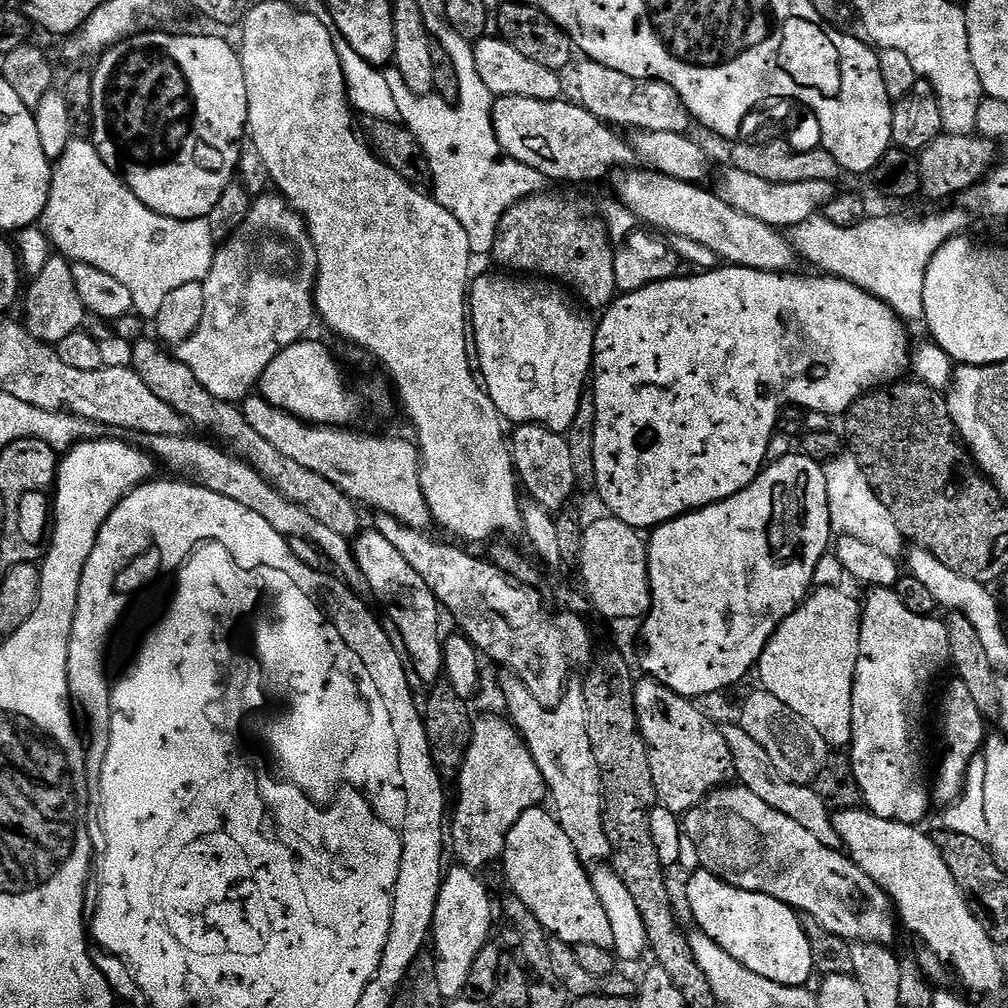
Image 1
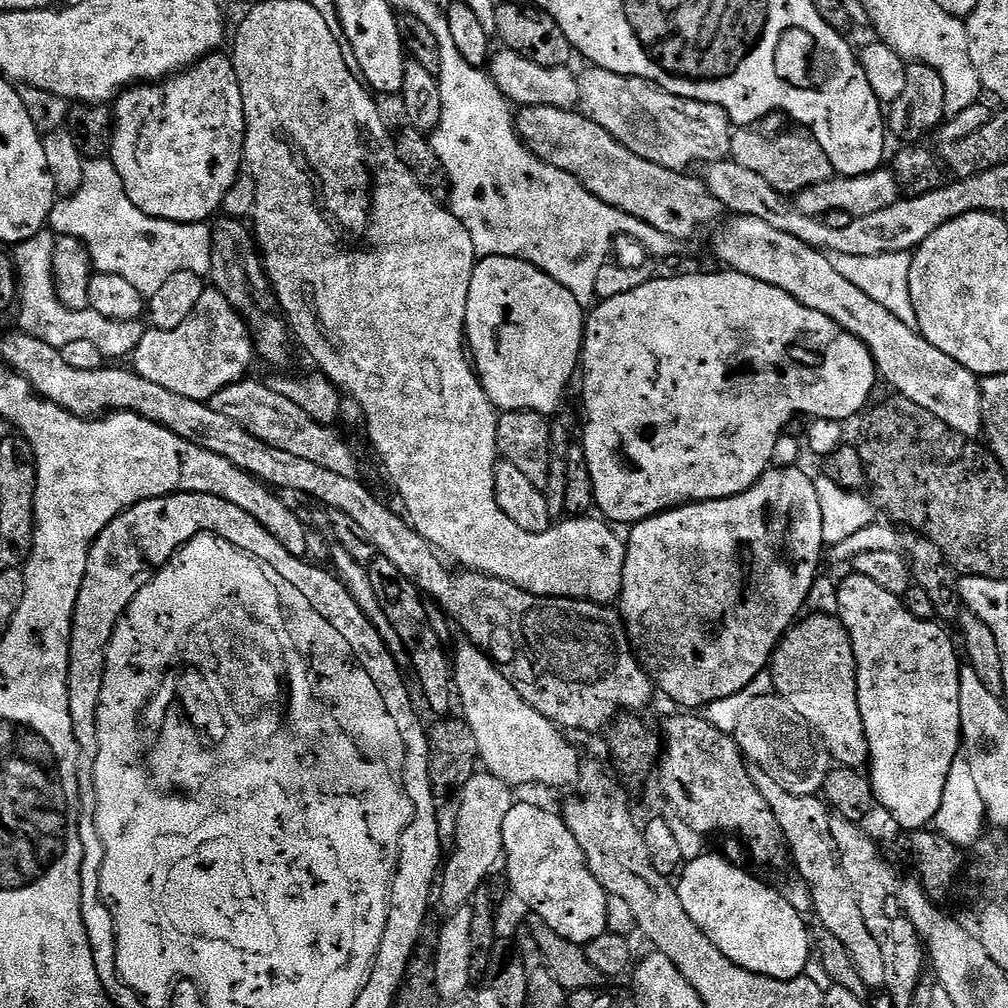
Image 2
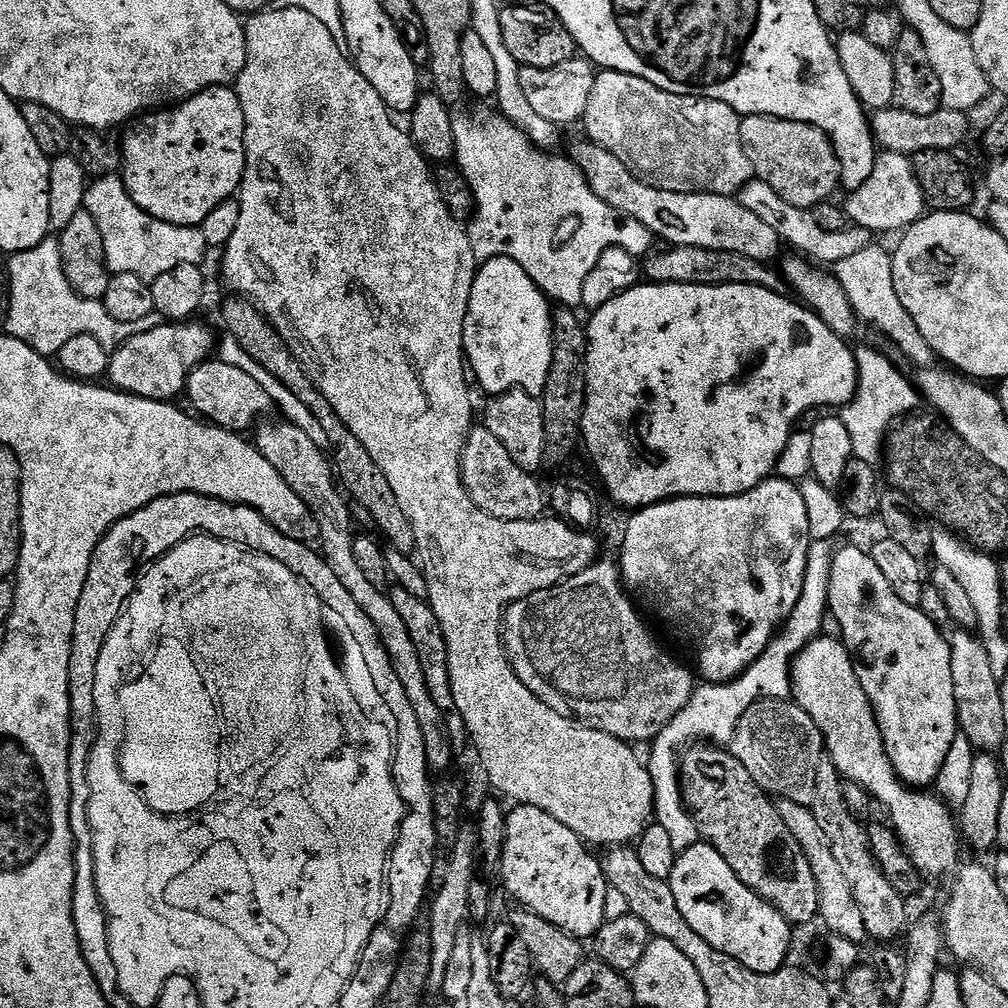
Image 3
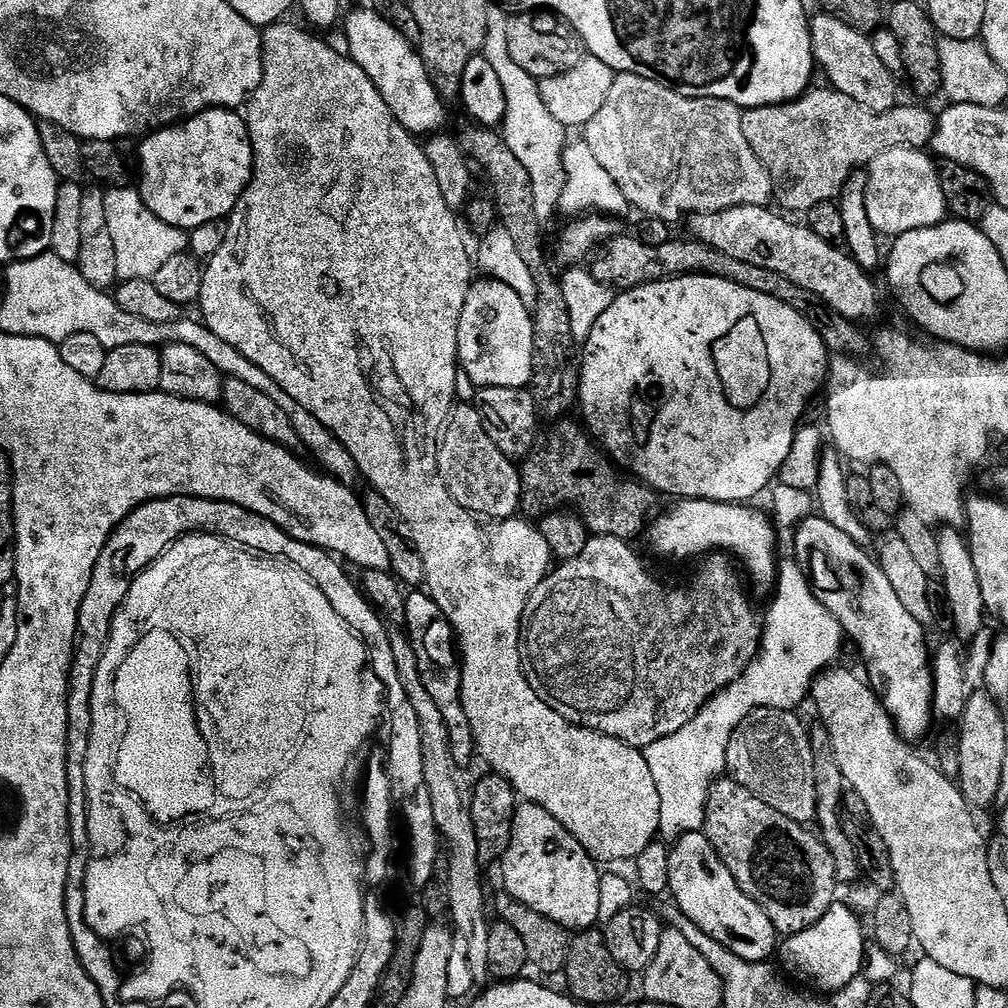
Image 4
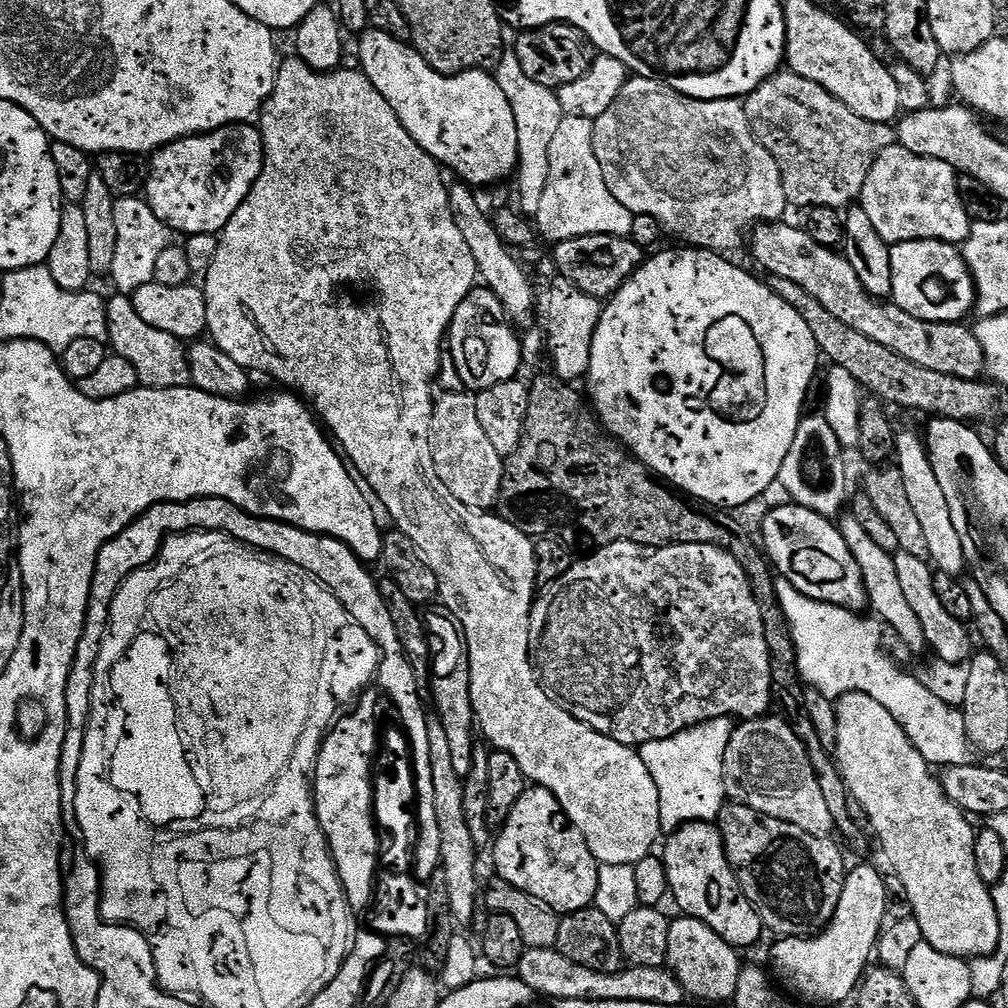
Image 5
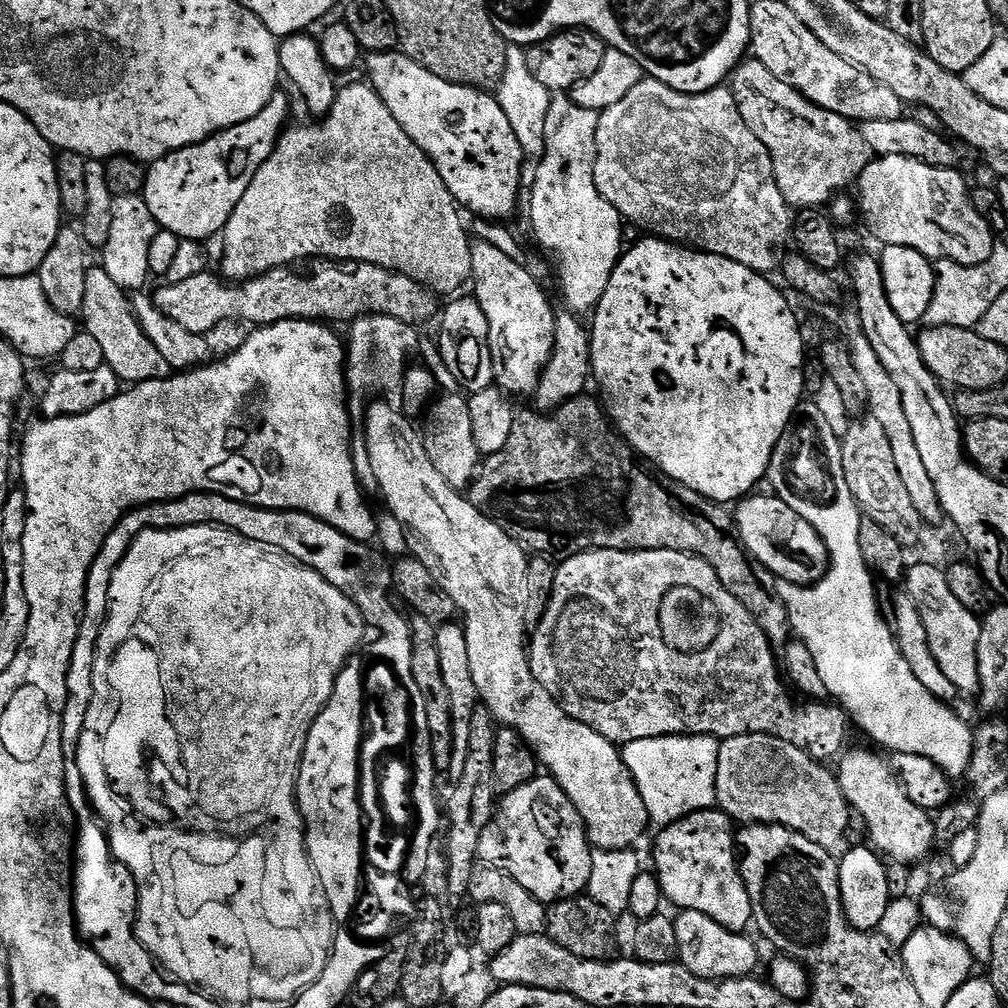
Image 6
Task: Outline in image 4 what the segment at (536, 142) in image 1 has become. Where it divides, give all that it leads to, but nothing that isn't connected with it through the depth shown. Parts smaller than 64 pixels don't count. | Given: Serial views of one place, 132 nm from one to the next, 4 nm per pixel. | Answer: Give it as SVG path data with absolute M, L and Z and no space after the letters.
M738 206L721 212L707 212L687 217L686 225L688 224L689 230L692 231L691 239L699 240L701 244L710 246L714 250L722 250L722 254L730 254L730 258L751 262L753 266L763 266L765 270L774 270L774 274L782 274L782 278L790 278L794 286L802 286L802 290L823 300L827 308L842 314L842 318L853 322L874 319L880 312L880 296L876 293L875 282L868 277L871 275L856 265L843 247L818 238L818 234L811 232L803 223L795 224L792 221L795 219L779 211L776 211L777 213L772 211L771 207Z

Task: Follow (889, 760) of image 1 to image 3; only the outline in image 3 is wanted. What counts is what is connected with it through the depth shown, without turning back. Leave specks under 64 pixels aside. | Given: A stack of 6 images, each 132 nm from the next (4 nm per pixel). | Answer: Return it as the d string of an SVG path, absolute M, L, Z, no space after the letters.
M844 548L841 552L839 549L839 551L833 555L832 569L830 570L828 606L831 619L836 619L836 624L840 627L841 633L839 632L839 635L842 637L844 645L847 646L848 651L852 653L852 659L855 660L858 665L856 669L858 682L862 682L862 690L866 690L866 698L870 698L872 709L876 715L876 721L880 727L880 733L884 739L886 754L890 758L894 770L907 787L924 790L929 786L935 785L942 766L946 762L946 756L950 754L950 748L954 746L954 738L958 734L958 717L956 714L956 703L954 702L954 674L950 674L950 654L952 653L952 646L949 637L945 635L941 628L934 626L934 622L930 622L930 618L926 618L926 614L922 614L917 605L902 602L902 598L898 598L898 594L894 594L894 590L890 587L890 582L886 582L882 570L878 570L878 566L874 563L874 558L865 551L865 549L863 552L860 548Z

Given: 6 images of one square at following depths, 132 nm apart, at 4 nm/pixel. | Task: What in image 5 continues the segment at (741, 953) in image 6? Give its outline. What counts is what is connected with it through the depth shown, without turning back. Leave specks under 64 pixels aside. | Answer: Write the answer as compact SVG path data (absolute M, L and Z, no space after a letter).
M683 914L677 915L677 920L673 919L670 923L670 946L668 947L667 967L676 975L676 981L684 987L685 993L696 1000L705 1000L708 1004L720 1004L723 1000L728 1002L735 1001L736 991L738 990L738 980L740 978L741 953L732 948L706 922L702 922L693 916Z

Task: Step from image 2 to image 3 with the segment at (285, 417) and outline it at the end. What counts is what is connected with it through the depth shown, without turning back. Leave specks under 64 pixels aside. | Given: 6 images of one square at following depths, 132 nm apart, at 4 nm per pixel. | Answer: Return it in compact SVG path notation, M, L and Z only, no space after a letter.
M212 358L193 368L188 375L185 388L192 409L199 417L220 428L227 428L230 432L247 433L255 429L261 418L267 417L268 411L273 411L274 405L270 394L250 378L250 374L238 370L238 366L230 366L218 358Z

